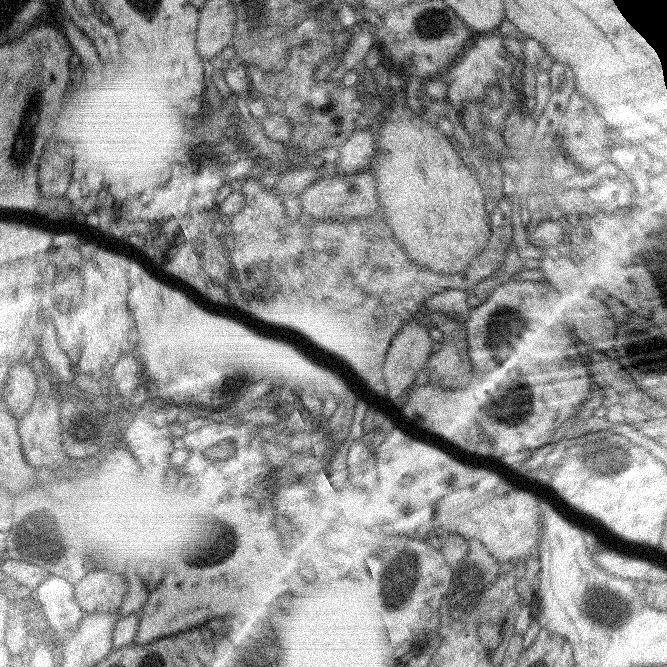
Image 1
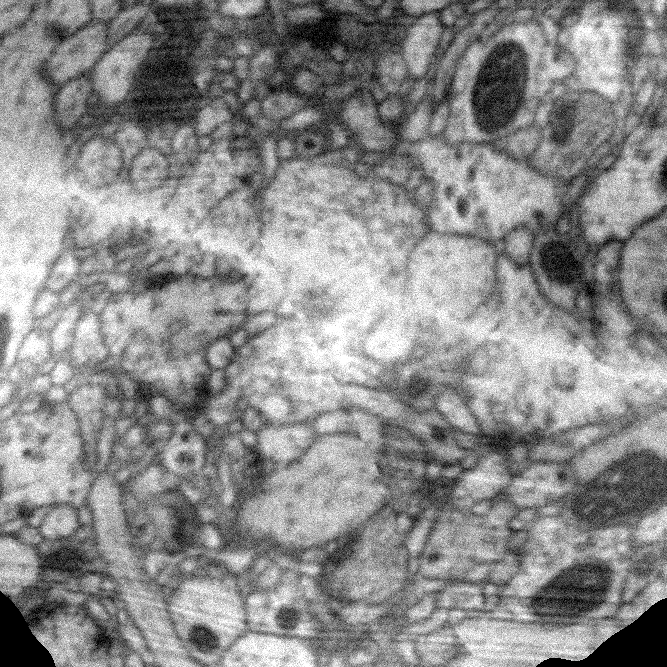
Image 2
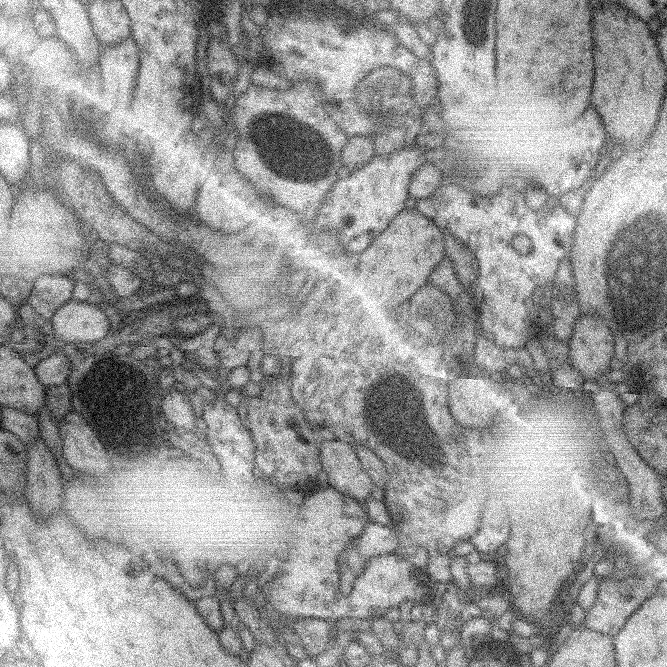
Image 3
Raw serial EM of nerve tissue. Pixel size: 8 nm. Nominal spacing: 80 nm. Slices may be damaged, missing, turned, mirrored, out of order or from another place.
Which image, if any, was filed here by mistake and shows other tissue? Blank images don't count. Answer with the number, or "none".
none

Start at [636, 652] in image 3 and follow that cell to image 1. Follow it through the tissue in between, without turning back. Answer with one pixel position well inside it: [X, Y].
[476, 0]

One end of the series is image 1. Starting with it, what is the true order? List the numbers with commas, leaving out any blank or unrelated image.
1, 2, 3

